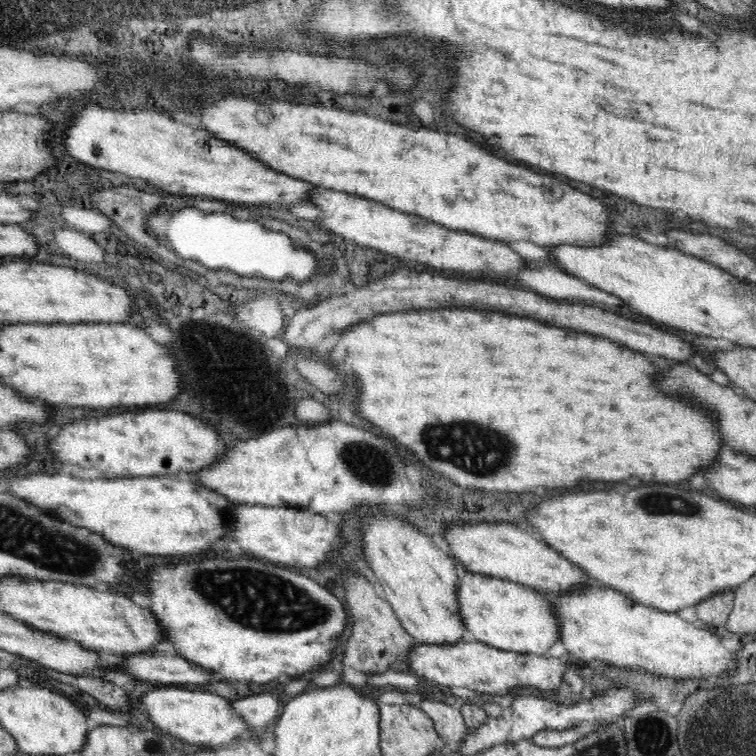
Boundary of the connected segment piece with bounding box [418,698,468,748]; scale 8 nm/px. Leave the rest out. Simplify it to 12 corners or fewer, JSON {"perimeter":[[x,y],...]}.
{"perimeter":[[427,698],[418,706],[455,748],[468,729],[461,710]]}

